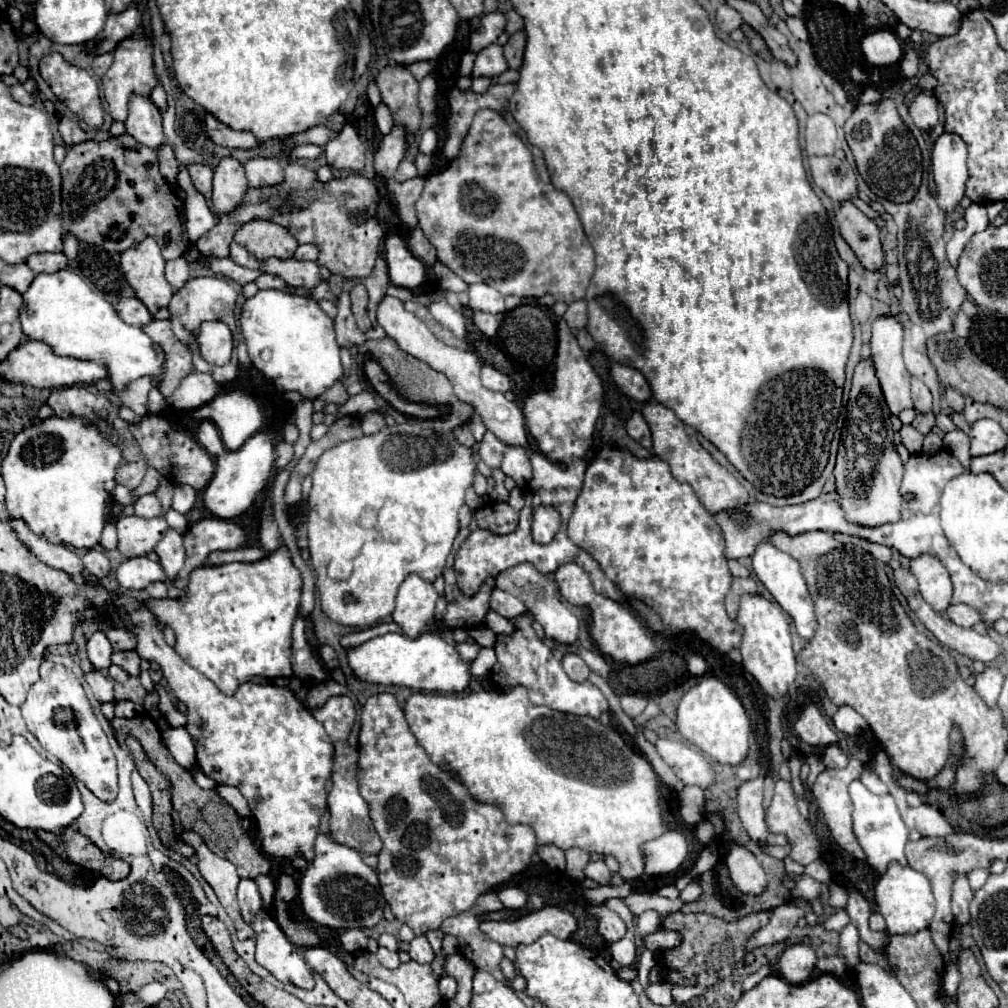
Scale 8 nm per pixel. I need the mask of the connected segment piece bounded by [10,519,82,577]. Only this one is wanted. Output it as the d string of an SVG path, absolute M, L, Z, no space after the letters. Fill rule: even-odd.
M10 519L12 521L12 527L16 529L18 537L28 545L28 549L40 559L44 561L46 565L54 567L54 569L60 569L60 571L66 571L68 575L72 577L80 577L82 573L82 561L80 557L74 553L74 549L66 547L66 545L54 545L54 543L48 543L46 539L34 535L28 525L24 521L16 521L16 519Z

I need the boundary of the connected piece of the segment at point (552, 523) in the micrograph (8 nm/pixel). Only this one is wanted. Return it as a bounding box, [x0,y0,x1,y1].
[534,505,562,545]

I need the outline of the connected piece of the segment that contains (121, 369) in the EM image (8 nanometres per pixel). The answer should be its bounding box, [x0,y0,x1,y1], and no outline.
[20,269,164,389]

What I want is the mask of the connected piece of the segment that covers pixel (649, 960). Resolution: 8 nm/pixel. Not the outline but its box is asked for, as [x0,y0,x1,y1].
[638,951,658,987]

